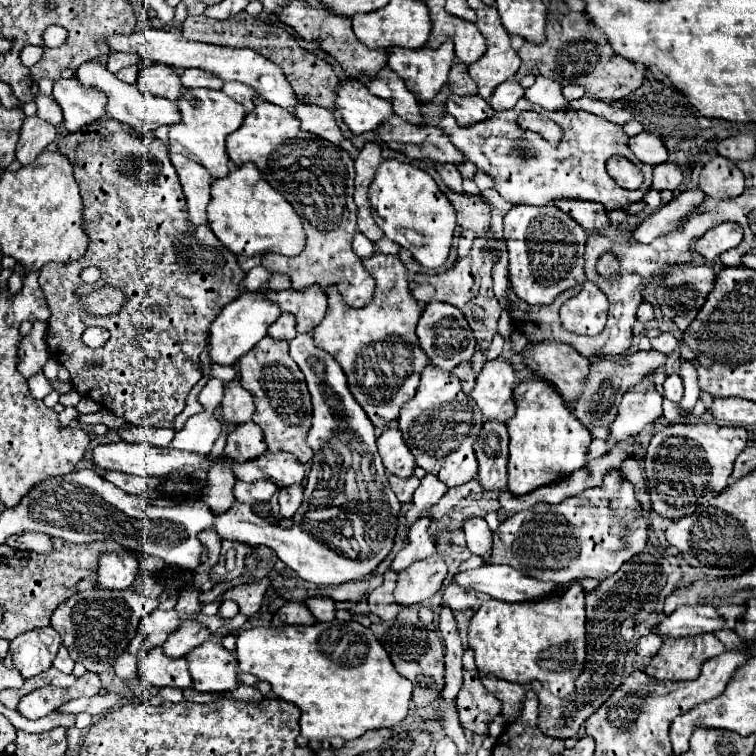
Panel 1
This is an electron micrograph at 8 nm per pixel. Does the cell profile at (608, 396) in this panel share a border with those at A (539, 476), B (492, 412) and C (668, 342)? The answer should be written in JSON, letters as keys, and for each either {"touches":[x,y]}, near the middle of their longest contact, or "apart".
{"A":{"touches":[576,416]},"B":"apart","C":{"touches":[659,351]}}

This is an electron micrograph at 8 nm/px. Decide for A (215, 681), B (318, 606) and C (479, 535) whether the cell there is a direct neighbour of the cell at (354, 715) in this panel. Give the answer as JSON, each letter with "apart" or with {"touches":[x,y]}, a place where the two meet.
{"A":{"touches":[236,661]},"B":{"touches":[325,621]},"C":"apart"}

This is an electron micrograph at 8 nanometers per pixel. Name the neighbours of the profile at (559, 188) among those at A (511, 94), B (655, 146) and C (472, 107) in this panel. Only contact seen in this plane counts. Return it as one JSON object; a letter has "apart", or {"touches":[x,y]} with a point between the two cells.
{"A":{"touches":[511,107]},"B":{"touches":[635,155]},"C":{"touches":[470,124]}}

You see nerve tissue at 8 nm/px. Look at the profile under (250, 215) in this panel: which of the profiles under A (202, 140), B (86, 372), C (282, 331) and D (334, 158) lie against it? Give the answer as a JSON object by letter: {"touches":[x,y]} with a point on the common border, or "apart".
{"A":{"touches":[224,176]},"B":{"touches":[221,241]},"C":"apart","D":{"touches":[288,203]}}

